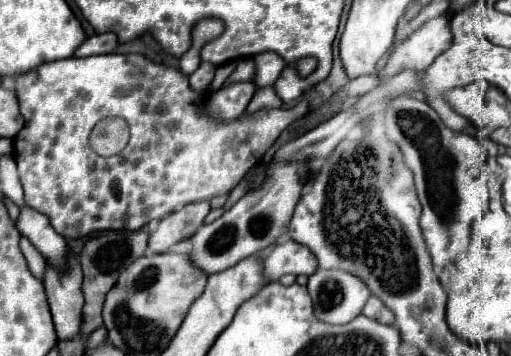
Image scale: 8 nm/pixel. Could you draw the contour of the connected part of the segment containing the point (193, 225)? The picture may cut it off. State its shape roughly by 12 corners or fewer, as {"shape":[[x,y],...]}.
{"shape":[[199,201],[161,219],[149,251],[165,253],[203,225],[209,201]]}

